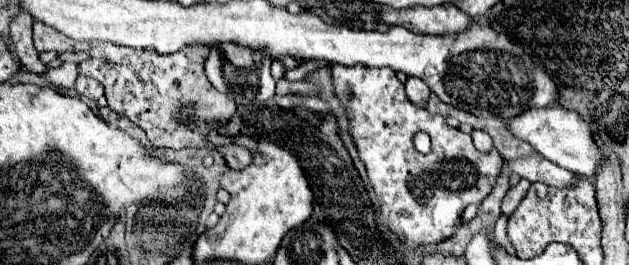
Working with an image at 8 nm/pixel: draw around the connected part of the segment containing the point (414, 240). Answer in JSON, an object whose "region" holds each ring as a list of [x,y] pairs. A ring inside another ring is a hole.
{"region":[[[332,66],[332,86],[340,106],[346,110],[350,136],[356,144],[360,162],[366,166],[368,180],[378,198],[378,210],[384,224],[392,230],[394,236],[406,248],[418,248],[428,244],[440,244],[452,238],[462,226],[462,212],[468,204],[480,204],[496,184],[498,174],[502,172],[504,160],[496,150],[490,154],[482,154],[474,148],[472,138],[458,128],[452,128],[444,122],[442,116],[430,114],[428,110],[416,108],[404,92],[404,84],[396,78],[392,68],[366,68],[366,66]],[[352,88],[354,98],[348,100],[346,92]],[[418,132],[426,132],[432,138],[432,152],[428,156],[420,154],[414,148],[414,136]]]}

